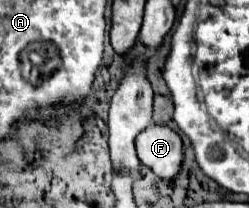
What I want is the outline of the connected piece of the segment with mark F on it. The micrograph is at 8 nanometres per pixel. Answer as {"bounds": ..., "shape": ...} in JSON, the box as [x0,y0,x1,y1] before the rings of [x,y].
{"bounds":[135,125,183,179],"shape":[[[151,125],[135,139],[139,161],[163,179],[169,179],[179,171],[183,161],[181,147],[181,137],[167,125]]]}

